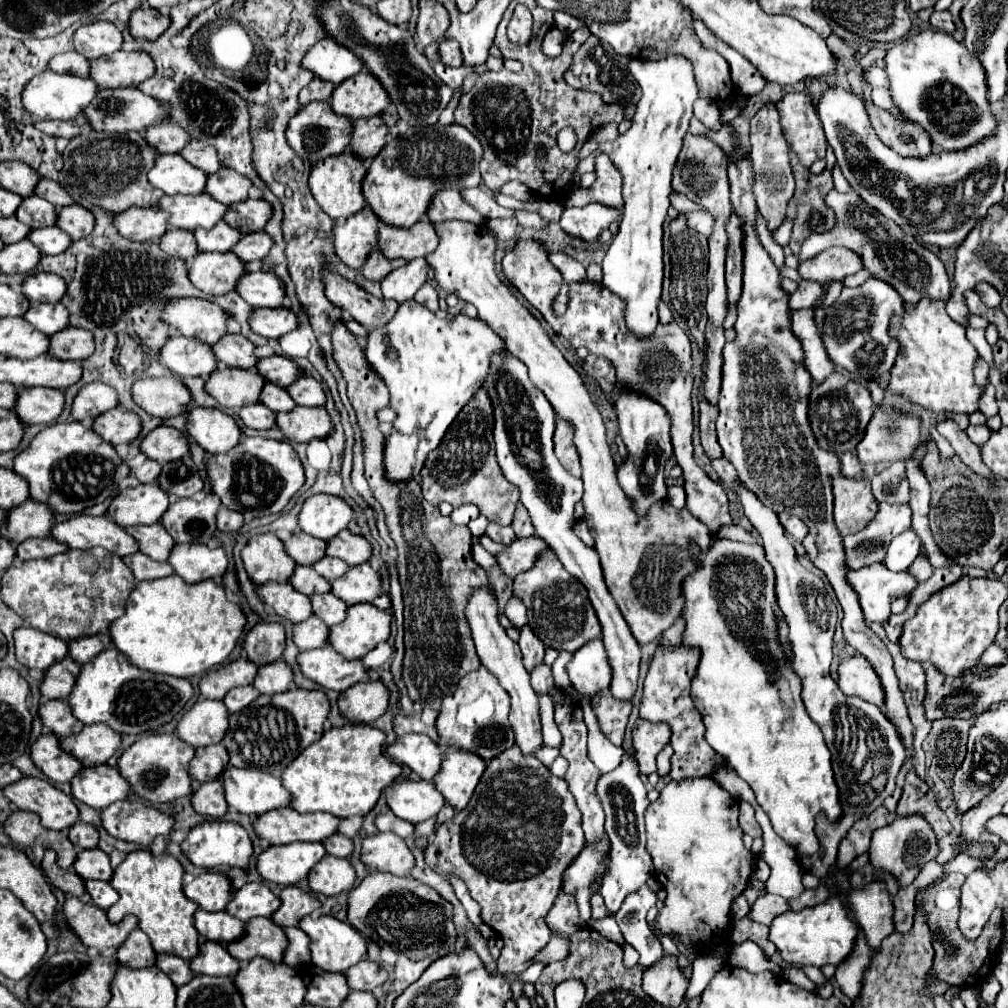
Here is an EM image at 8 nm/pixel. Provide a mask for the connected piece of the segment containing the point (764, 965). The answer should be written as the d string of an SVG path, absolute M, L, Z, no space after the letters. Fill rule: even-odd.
M750 941L732 947L732 957L728 957L728 961L732 967L740 967L750 973L758 973L758 971L774 971L776 973L776 971L780 971L772 961L768 961L764 957L764 953L760 953L758 945L750 943Z

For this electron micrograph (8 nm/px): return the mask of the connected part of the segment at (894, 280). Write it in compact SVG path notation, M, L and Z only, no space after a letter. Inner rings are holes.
M832 189L824 201L826 207L836 213L836 225L830 231L812 233L802 245L800 261L814 257L832 245L838 245L854 251L872 277L892 285L900 293L906 307L914 307L924 295L944 301L950 297L950 281L944 263L926 245L916 241L912 235L906 235L892 219L886 219L876 209L866 205L858 197L858 193L838 193L836 189Z

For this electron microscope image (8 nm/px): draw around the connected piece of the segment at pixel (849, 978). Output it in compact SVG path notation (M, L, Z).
M858 929L858 937L854 943L852 955L848 957L846 963L838 965L836 975L834 975L842 993L846 997L850 997L852 1001L856 1001L858 993L862 991L862 973L866 971L866 965L870 965L872 955L874 955L874 949L870 949L870 945L866 945L866 939L862 937L862 931Z

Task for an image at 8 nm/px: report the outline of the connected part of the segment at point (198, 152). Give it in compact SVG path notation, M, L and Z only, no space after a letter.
M190 141L190 143L186 145L186 149L182 149L180 155L182 155L190 165L202 169L202 171L208 173L208 175L210 175L210 173L216 173L216 171L220 169L220 159L218 159L216 151L214 151L210 145L202 143L202 141Z

